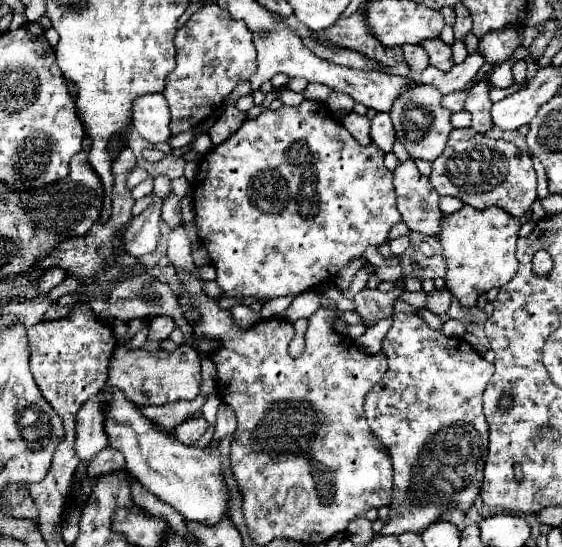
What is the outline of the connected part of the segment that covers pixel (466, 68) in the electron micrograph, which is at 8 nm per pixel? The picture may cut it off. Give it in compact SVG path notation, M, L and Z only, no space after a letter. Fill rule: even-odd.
M480 52L468 54L468 58L462 64L452 66L452 70L448 70L448 72L442 72L434 66L424 68L420 72L420 82L436 88L442 96L446 96L450 92L460 92L460 90L464 90L466 82L470 82L478 74L478 68L482 64L484 64L484 58Z

